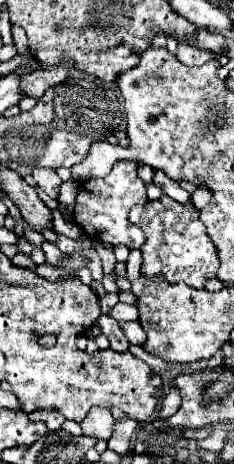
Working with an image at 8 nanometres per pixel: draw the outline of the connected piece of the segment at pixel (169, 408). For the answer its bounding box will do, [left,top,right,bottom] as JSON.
[158,390,182,418]

